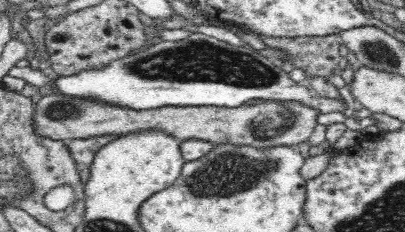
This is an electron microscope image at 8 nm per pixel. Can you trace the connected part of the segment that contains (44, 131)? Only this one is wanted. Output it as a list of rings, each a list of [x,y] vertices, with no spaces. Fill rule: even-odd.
[[[60,94],[43,96],[34,106],[33,129],[39,138],[56,141],[86,139],[102,135],[124,136],[146,130],[162,131],[182,139],[204,139],[213,143],[235,143],[254,147],[270,145],[298,145],[310,139],[321,114],[315,107],[299,101],[251,100],[238,107],[218,106],[166,106],[155,110],[129,110],[92,102],[66,98]]]

